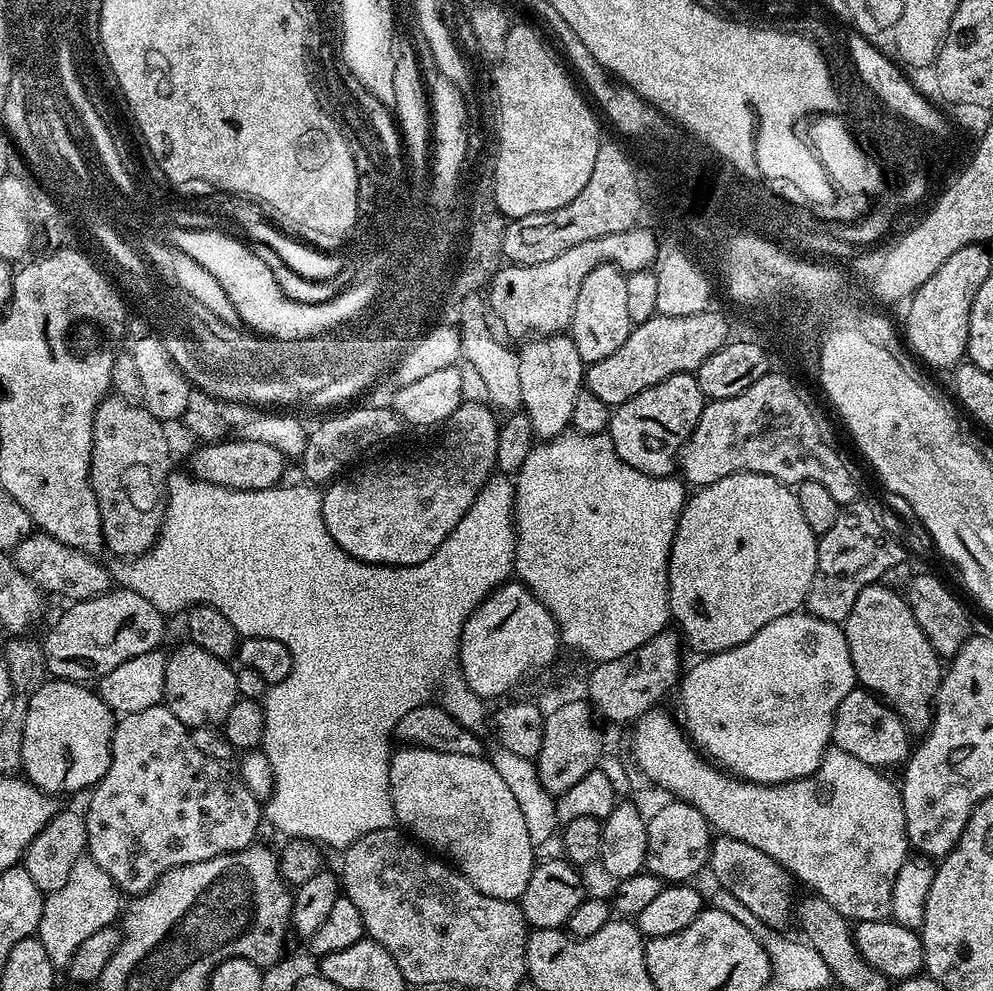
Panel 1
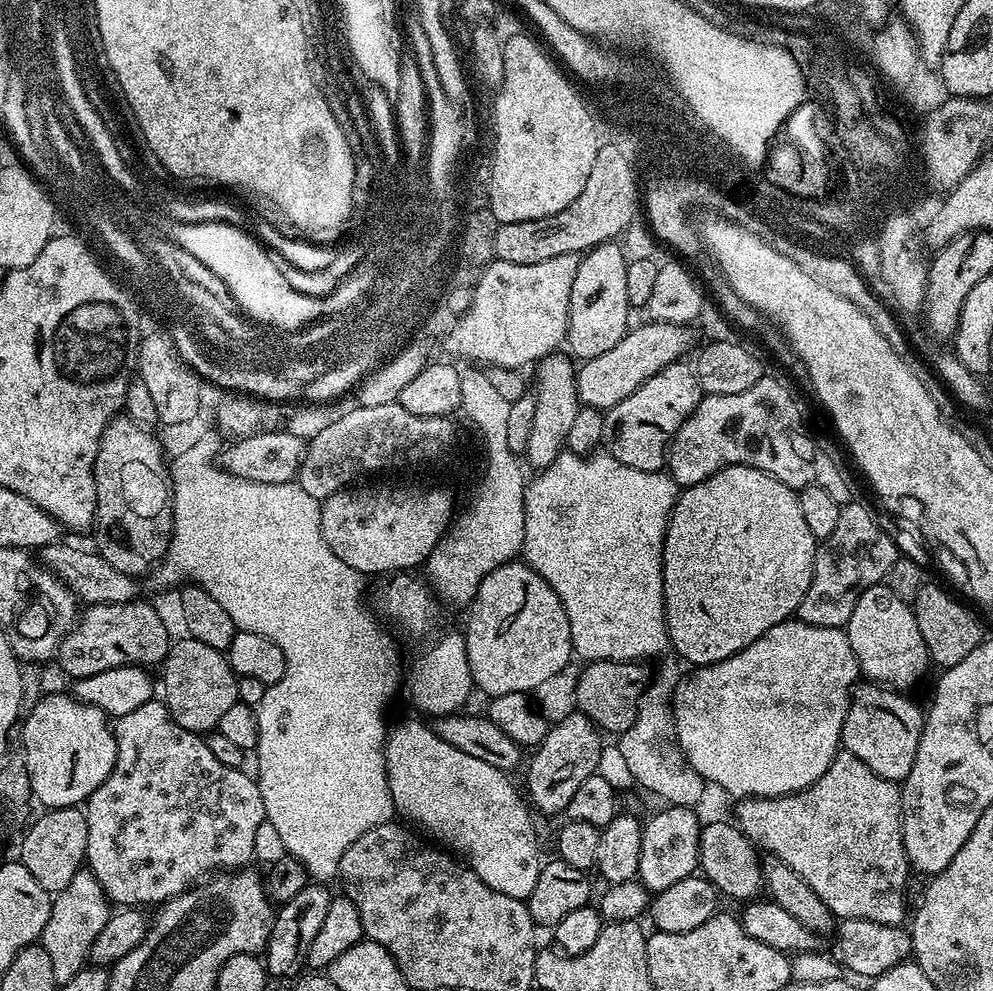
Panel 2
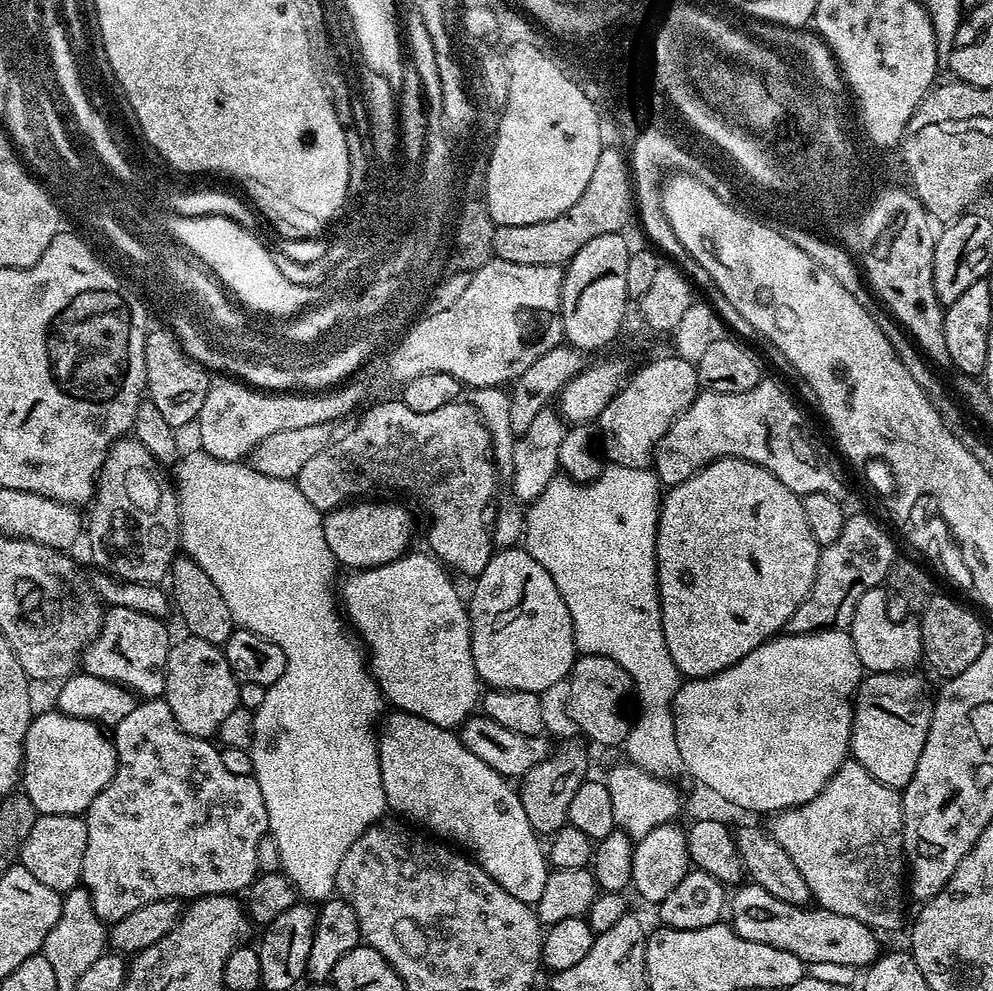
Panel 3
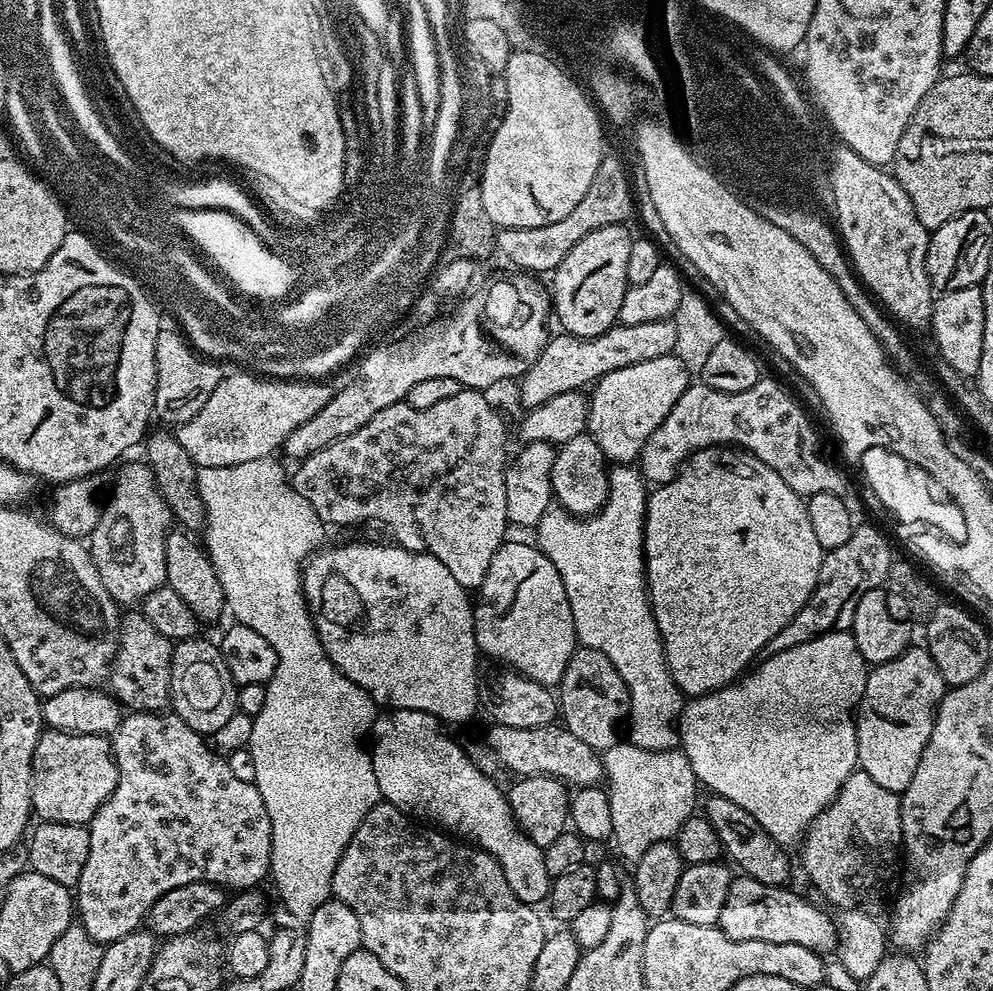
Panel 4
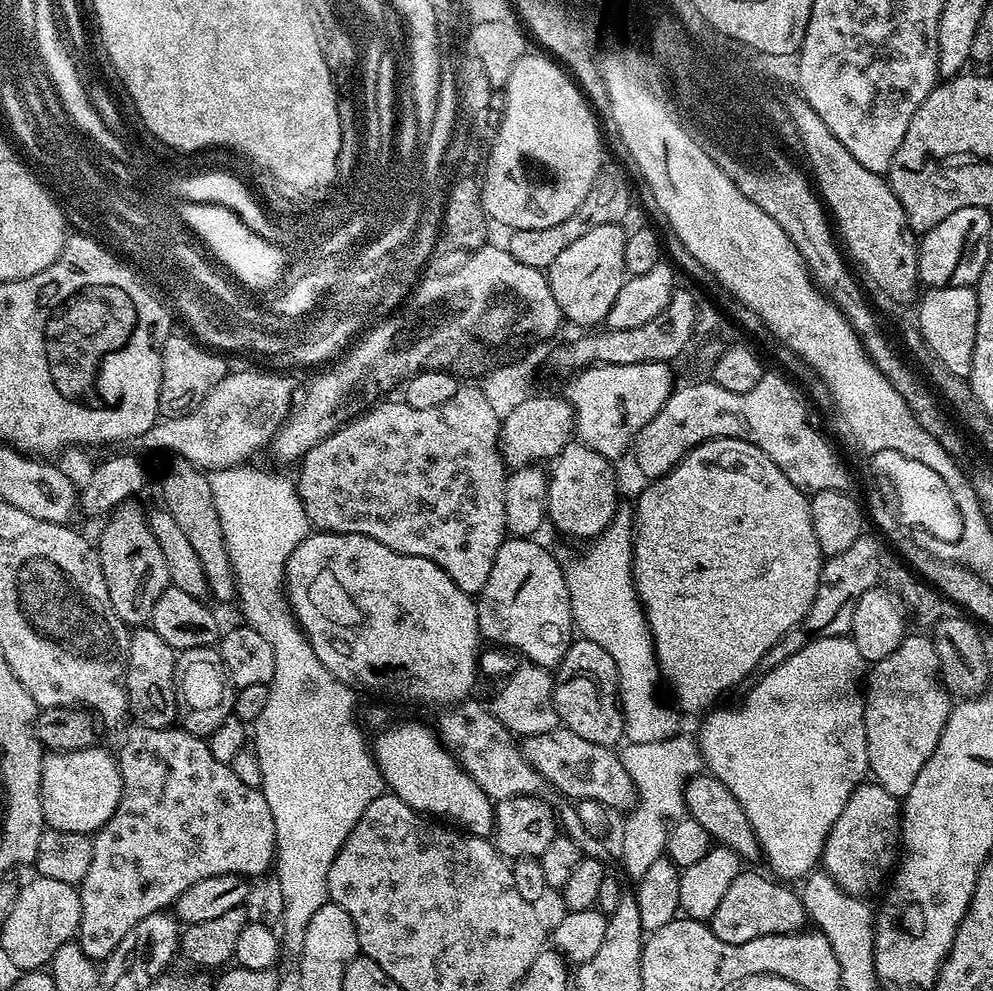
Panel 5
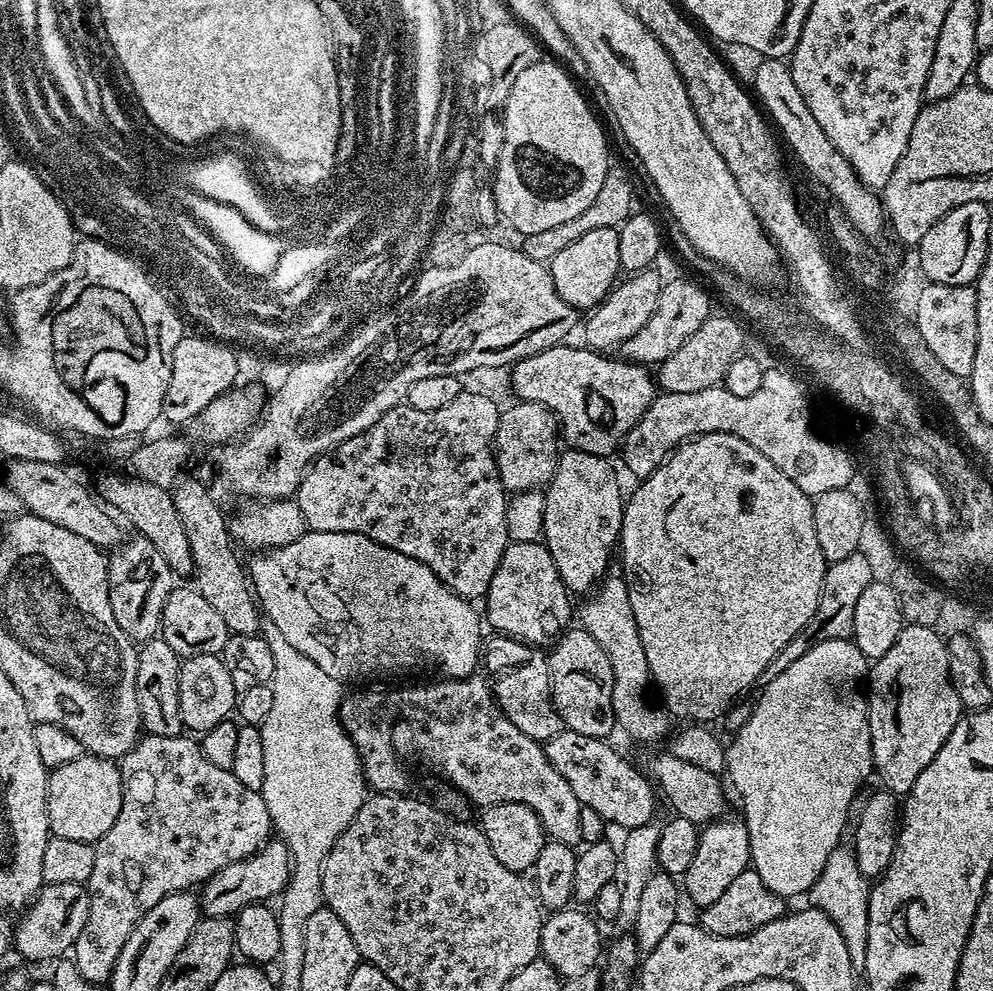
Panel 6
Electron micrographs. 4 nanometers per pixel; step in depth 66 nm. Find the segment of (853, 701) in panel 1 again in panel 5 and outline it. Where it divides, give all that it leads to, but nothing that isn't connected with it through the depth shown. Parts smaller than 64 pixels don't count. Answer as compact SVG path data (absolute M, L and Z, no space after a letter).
M905 635L898 650L871 665L863 697L871 779L891 796L903 798L938 744L940 730L953 706L950 693L940 680L938 654L931 639L927 635Z

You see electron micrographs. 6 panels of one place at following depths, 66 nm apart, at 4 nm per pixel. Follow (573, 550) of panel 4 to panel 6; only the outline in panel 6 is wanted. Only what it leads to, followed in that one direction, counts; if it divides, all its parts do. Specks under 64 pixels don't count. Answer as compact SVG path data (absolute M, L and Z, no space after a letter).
M605 575L598 587L587 597L584 609L579 609L578 620L583 628L606 650L610 658L610 670L614 670L612 709L617 725L636 740L660 740L671 730L673 721L659 703L648 701L648 688L652 675L646 664L646 650L642 650L642 638L638 638L638 622L634 622L634 610L630 610L630 594L623 575Z

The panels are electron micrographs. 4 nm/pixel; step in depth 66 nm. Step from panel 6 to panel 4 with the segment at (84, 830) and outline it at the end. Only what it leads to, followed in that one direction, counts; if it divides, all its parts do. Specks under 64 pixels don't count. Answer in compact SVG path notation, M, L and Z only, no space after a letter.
M41 731L32 759L32 810L41 821L87 825L118 782L116 757L107 736Z

